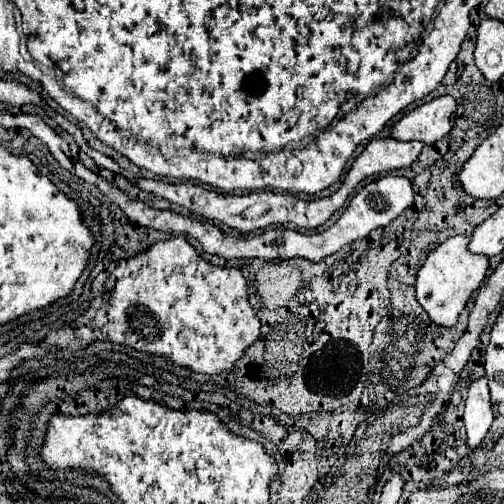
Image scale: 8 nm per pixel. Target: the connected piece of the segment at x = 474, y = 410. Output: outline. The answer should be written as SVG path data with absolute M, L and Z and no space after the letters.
M485 378L475 380L469 386L467 400L465 400L465 412L463 420L467 426L467 440L471 448L477 448L481 440L485 438L487 430L493 424L493 412L491 412L491 400L489 400L489 386Z

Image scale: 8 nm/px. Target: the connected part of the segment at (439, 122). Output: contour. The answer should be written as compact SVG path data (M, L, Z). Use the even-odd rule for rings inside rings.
M437 96L407 112L391 128L391 136L395 140L421 140L425 144L433 144L451 132L455 110L457 104L451 96Z

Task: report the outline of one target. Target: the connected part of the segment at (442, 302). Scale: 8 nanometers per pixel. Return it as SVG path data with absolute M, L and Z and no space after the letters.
M451 236L441 246L437 246L419 268L415 278L415 298L437 326L451 328L471 294L483 284L487 268L489 258L469 252L469 240L465 236Z

